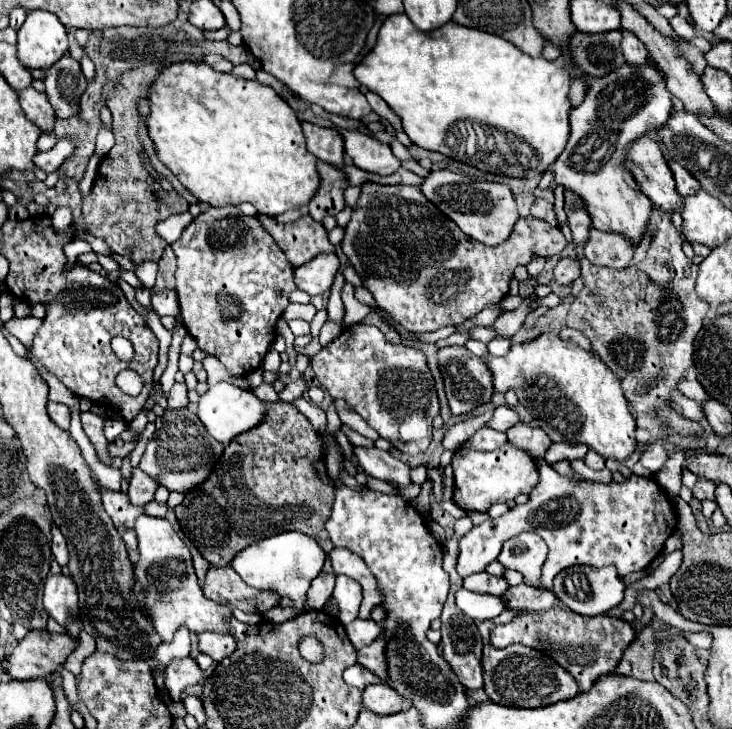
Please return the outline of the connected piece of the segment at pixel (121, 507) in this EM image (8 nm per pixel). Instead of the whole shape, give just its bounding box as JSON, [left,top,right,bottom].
[100,487,144,561]

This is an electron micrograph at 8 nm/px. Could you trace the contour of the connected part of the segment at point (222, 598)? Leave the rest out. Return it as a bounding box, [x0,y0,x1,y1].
[204,567,280,613]

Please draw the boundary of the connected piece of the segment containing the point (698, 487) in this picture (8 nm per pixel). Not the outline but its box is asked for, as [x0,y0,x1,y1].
[692,479,714,499]

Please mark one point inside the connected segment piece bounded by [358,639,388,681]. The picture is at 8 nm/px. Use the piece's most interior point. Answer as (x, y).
(372, 657)

